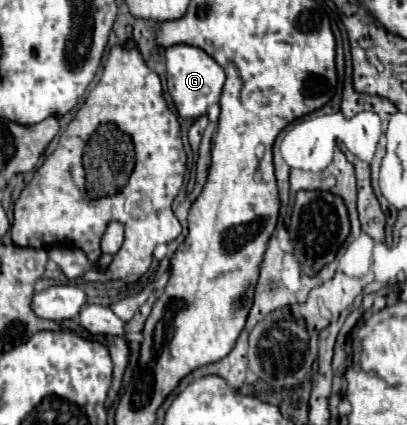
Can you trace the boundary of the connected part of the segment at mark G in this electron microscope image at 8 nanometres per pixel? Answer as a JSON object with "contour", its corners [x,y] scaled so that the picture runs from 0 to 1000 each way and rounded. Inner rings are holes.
{"contour":[[[432,104],[408,118],[408,165],[413,165],[413,207],[447,278],[491,278],[506,259],[531,245],[545,226],[545,202],[555,188],[550,160],[531,151],[521,132],[501,118],[462,104]]]}

